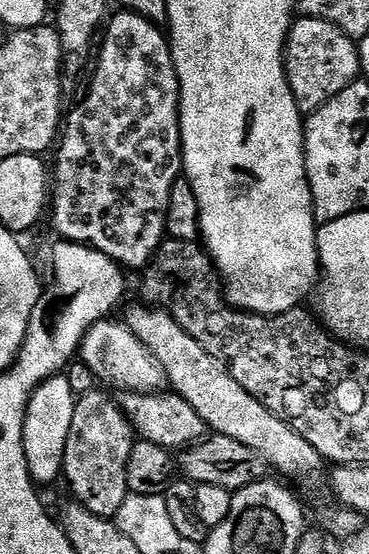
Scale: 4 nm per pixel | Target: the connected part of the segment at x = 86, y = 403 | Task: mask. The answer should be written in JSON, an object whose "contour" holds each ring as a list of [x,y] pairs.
{"contour":[[[92,390],[78,397],[73,410],[73,422],[69,425],[69,438],[65,438],[65,454],[63,455],[63,476],[71,487],[76,501],[89,509],[95,516],[104,518],[118,517],[121,506],[127,497],[127,463],[129,450],[133,443],[133,429],[127,421],[122,407],[111,396],[100,390]]]}

